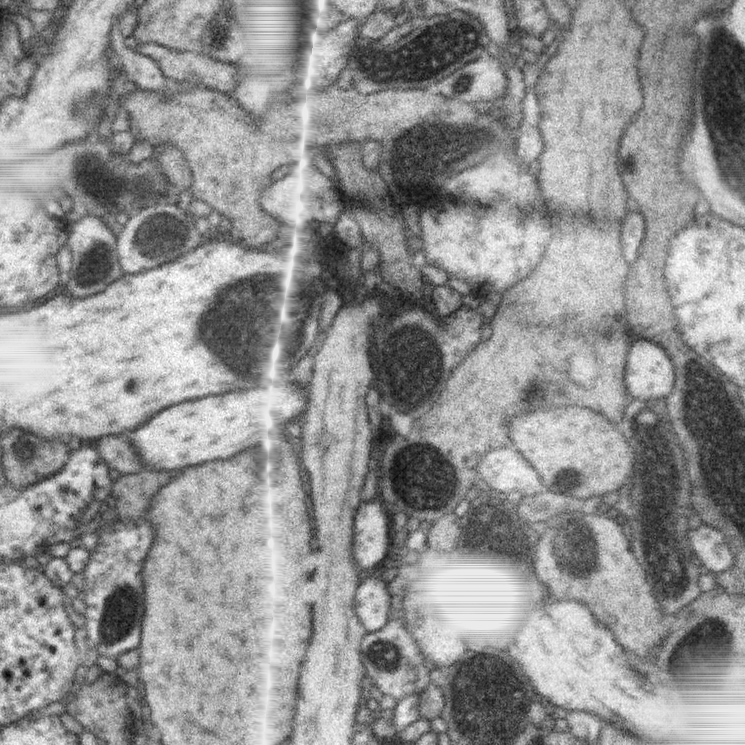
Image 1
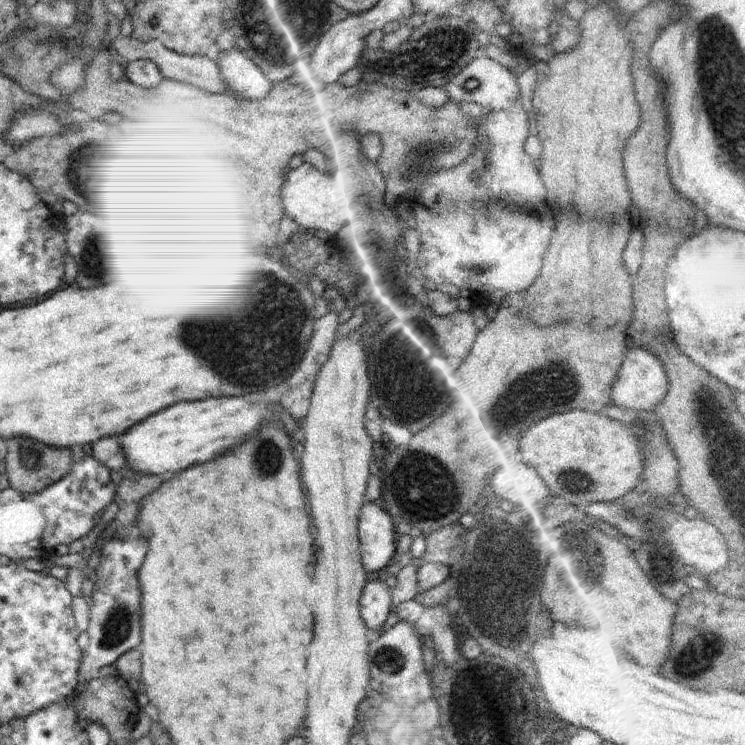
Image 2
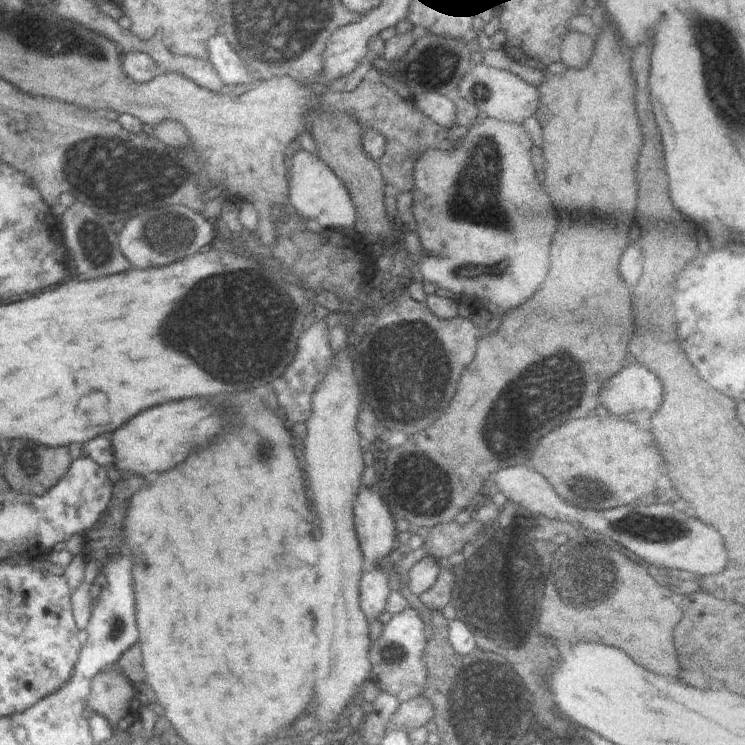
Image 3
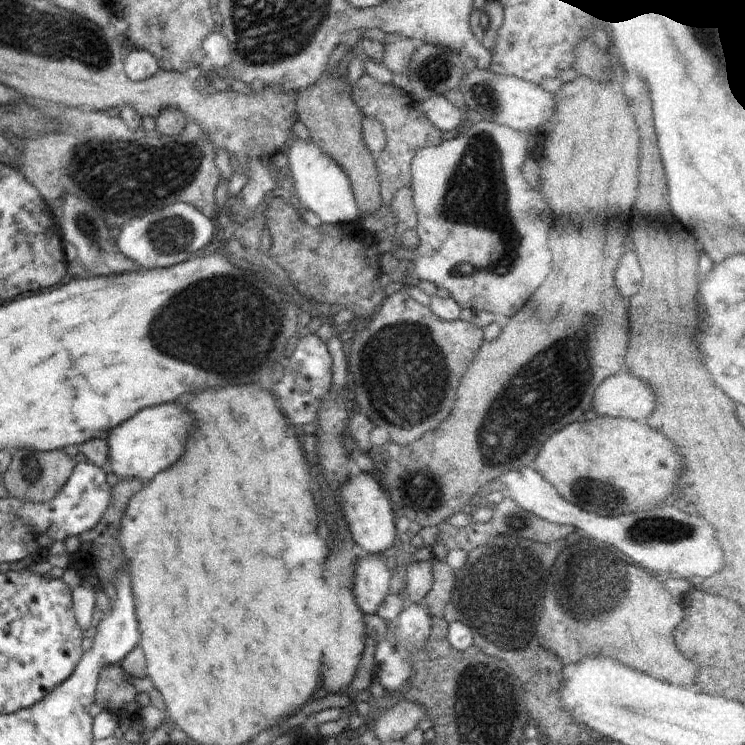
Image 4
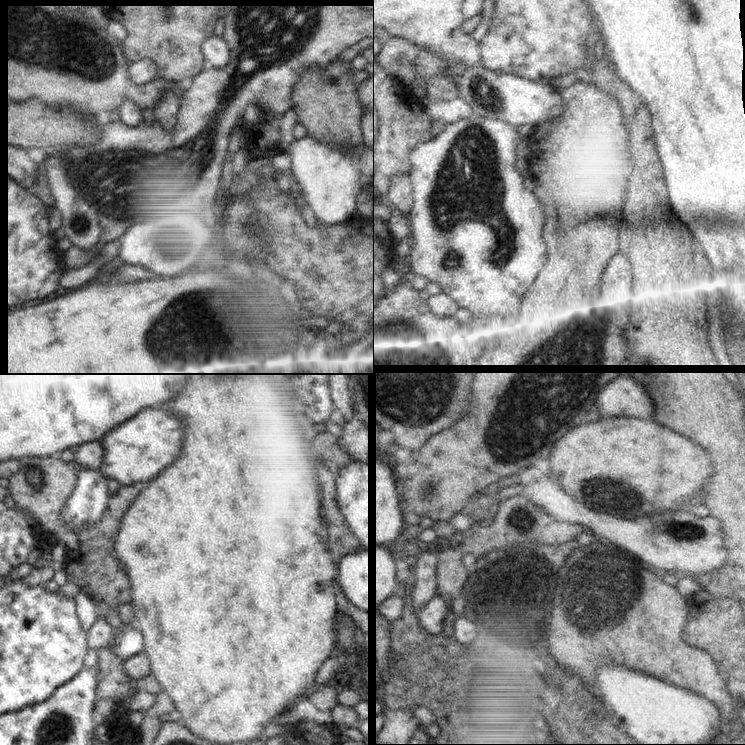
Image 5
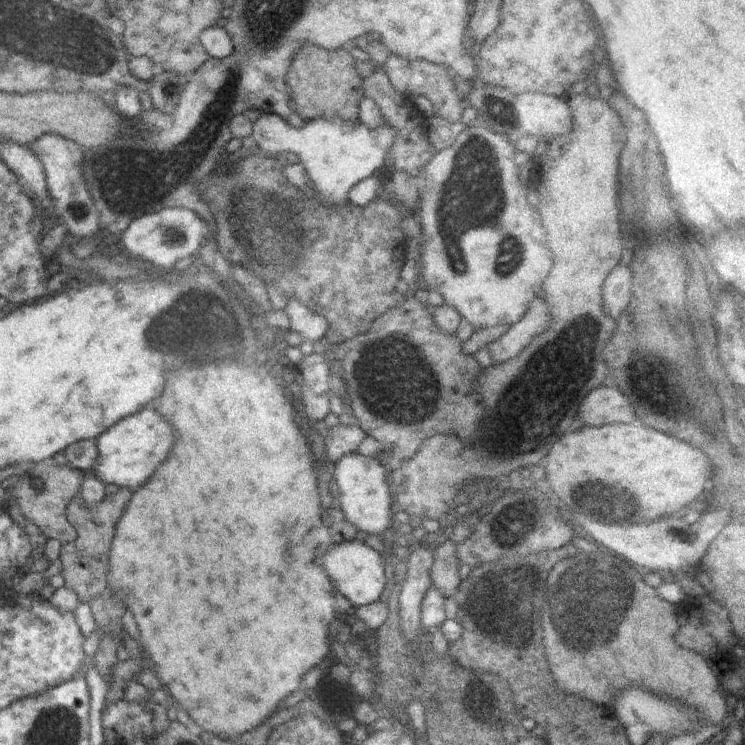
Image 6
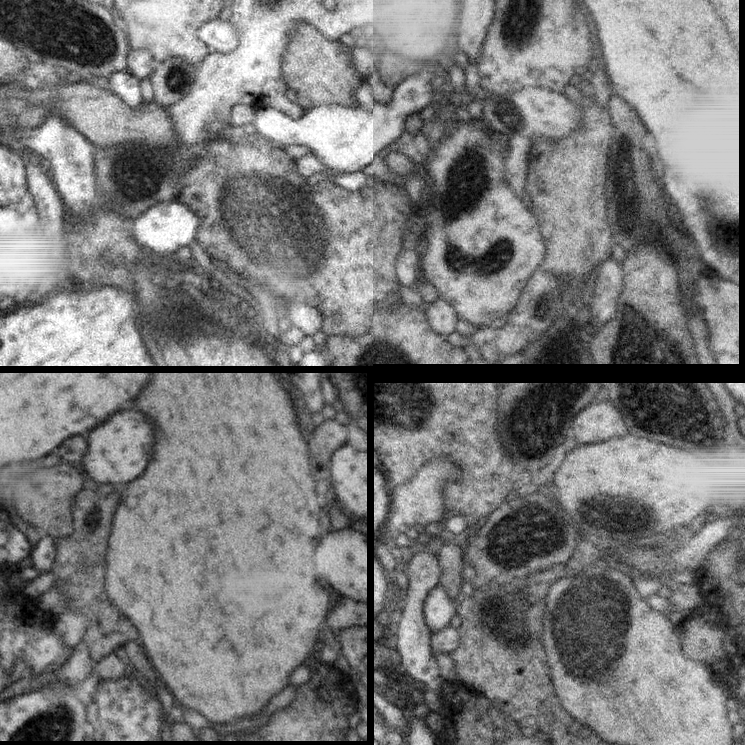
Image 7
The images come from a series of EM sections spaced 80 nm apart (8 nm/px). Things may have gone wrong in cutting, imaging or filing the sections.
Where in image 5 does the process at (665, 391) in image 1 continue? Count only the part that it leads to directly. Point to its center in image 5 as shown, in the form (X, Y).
(624, 397)

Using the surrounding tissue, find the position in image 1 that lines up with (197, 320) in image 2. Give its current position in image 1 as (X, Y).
(195, 321)

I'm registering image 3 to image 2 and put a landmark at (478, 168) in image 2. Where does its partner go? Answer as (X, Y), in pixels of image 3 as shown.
(480, 172)

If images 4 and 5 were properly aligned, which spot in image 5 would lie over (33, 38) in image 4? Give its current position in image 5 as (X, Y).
(34, 45)

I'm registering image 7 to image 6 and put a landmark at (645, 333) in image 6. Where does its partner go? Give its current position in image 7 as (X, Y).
(639, 324)

